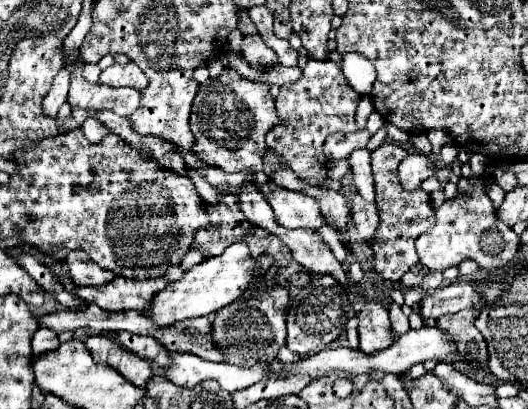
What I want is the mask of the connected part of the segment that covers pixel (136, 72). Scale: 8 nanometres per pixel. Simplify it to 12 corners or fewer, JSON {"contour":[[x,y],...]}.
{"contour":[[114,64],[100,72],[98,84],[144,90],[148,80],[134,66]]}

